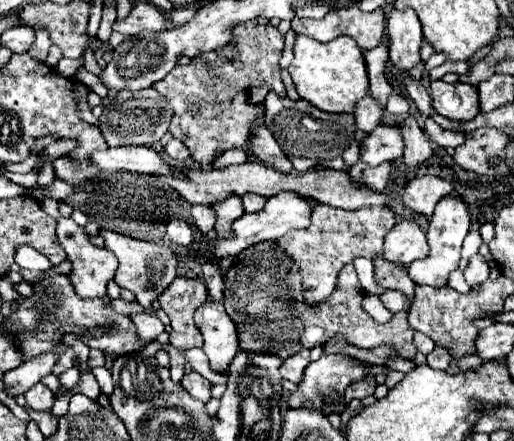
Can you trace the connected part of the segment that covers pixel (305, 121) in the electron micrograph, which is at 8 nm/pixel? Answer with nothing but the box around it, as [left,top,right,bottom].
[264,92,356,172]

